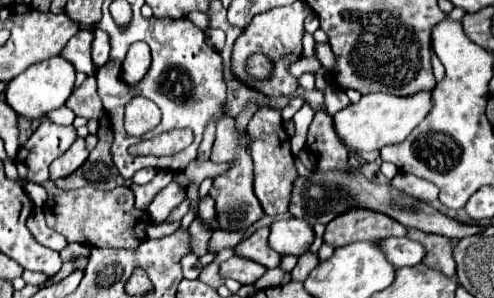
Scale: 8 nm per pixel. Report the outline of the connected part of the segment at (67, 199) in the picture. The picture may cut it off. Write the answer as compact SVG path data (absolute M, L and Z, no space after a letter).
M52 180L42 184L48 192L46 202L46 222L52 230L60 232L68 242L90 244L98 248L124 248L136 250L146 240L146 228L152 218L146 210L134 206L134 194L128 186L118 186L110 192L94 190L92 186L76 190L60 190Z

